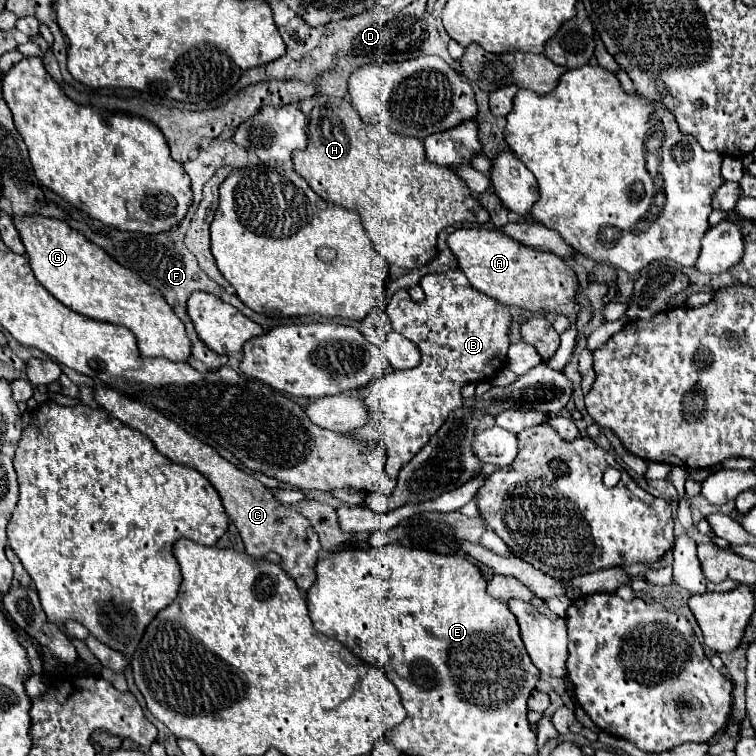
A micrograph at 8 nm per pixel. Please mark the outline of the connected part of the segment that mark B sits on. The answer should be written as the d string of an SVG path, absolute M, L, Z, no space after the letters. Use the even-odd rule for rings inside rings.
M425 275L421 279L425 299L413 303L405 289L397 291L389 301L389 319L393 329L413 339L421 351L421 365L409 371L391 371L367 387L347 391L361 397L371 411L371 423L349 433L365 439L367 445L385 445L387 471L397 477L401 467L409 463L441 429L449 413L461 407L461 387L471 381L491 379L497 371L495 363L507 367L511 313L507 305L487 299L487 295L453 285L445 275Z

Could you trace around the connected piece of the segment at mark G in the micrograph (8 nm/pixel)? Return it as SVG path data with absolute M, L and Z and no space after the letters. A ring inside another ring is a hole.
M27 215L21 219L13 219L13 225L19 231L19 237L25 245L25 255L31 263L31 269L33 269L37 281L57 301L61 301L63 305L67 305L69 309L73 309L85 317L117 323L117 325L131 329L137 337L139 351L145 357L165 357L169 361L187 361L187 357L191 355L191 341L185 335L185 325L181 323L181 319L177 319L177 315L167 305L167 301L163 299L159 289L145 283L129 267L119 265L101 247L95 247L95 243L91 243L87 237L83 237L79 231L71 229L69 225L61 223L59 219L43 219L43 215Z

